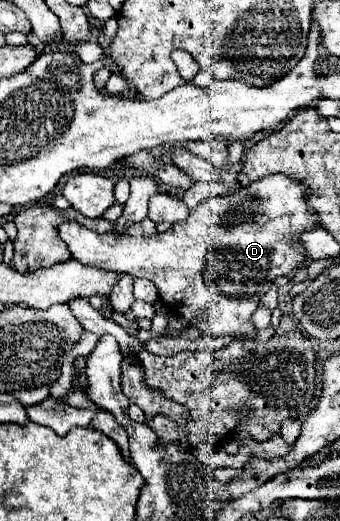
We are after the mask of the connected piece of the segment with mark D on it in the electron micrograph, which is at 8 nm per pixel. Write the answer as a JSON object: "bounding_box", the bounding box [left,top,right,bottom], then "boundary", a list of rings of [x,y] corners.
{"bounding_box":[59,174,319,338],"boundary":[[[273,174],[263,180],[257,180],[247,188],[239,188],[229,196],[215,196],[203,200],[195,210],[189,212],[189,216],[181,224],[173,224],[163,234],[153,234],[147,238],[117,234],[113,236],[107,232],[97,234],[77,224],[75,220],[65,220],[59,228],[59,236],[67,244],[71,258],[79,260],[85,266],[95,266],[111,272],[127,272],[135,278],[146,278],[157,284],[165,308],[171,314],[185,318],[189,326],[199,328],[203,334],[213,338],[225,338],[237,332],[245,332],[247,336],[251,336],[255,332],[251,316],[257,310],[259,298],[271,288],[277,276],[291,274],[307,262],[307,256],[303,254],[303,246],[297,236],[307,230],[319,228],[319,222],[317,214],[309,208],[305,200],[305,188],[297,180]]]}

